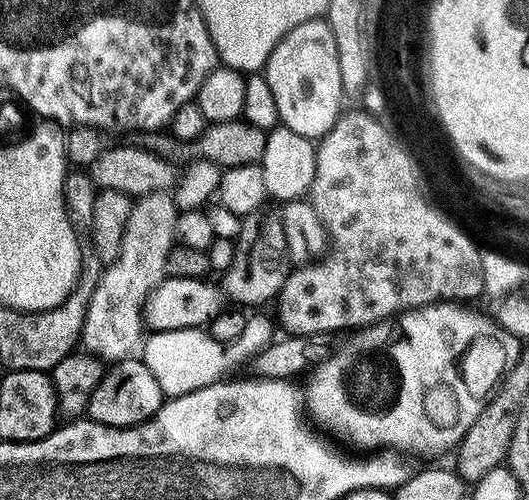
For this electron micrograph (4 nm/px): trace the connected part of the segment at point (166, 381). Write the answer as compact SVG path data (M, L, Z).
M248 319L246 330L232 343L232 346L226 346L226 343L214 340L211 334L203 328L197 329L173 329L173 330L158 330L152 331L142 343L141 360L146 364L158 386L163 391L166 397L175 397L177 395L185 395L191 391L196 391L197 388L207 387L211 383L222 381L228 374L227 372L235 369L243 362L247 363L254 359L260 349L270 343L273 333L265 324L257 327L255 319Z

